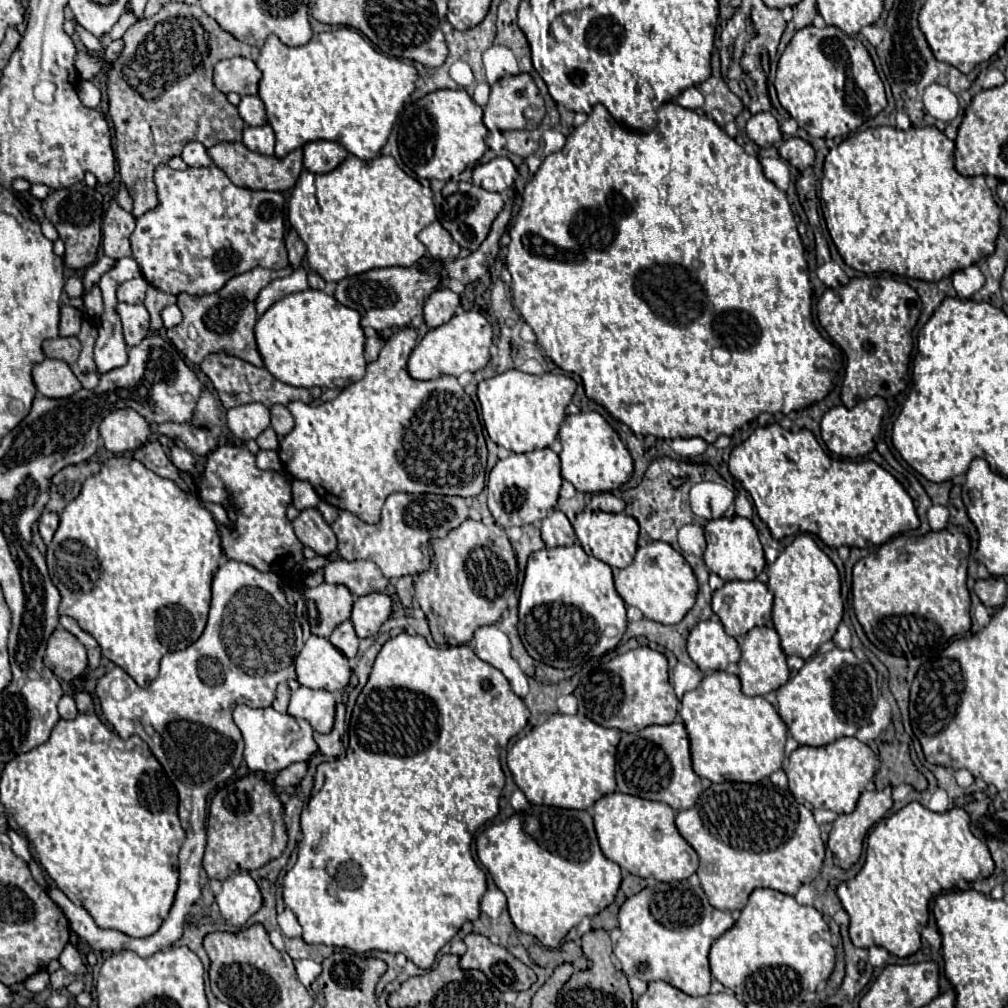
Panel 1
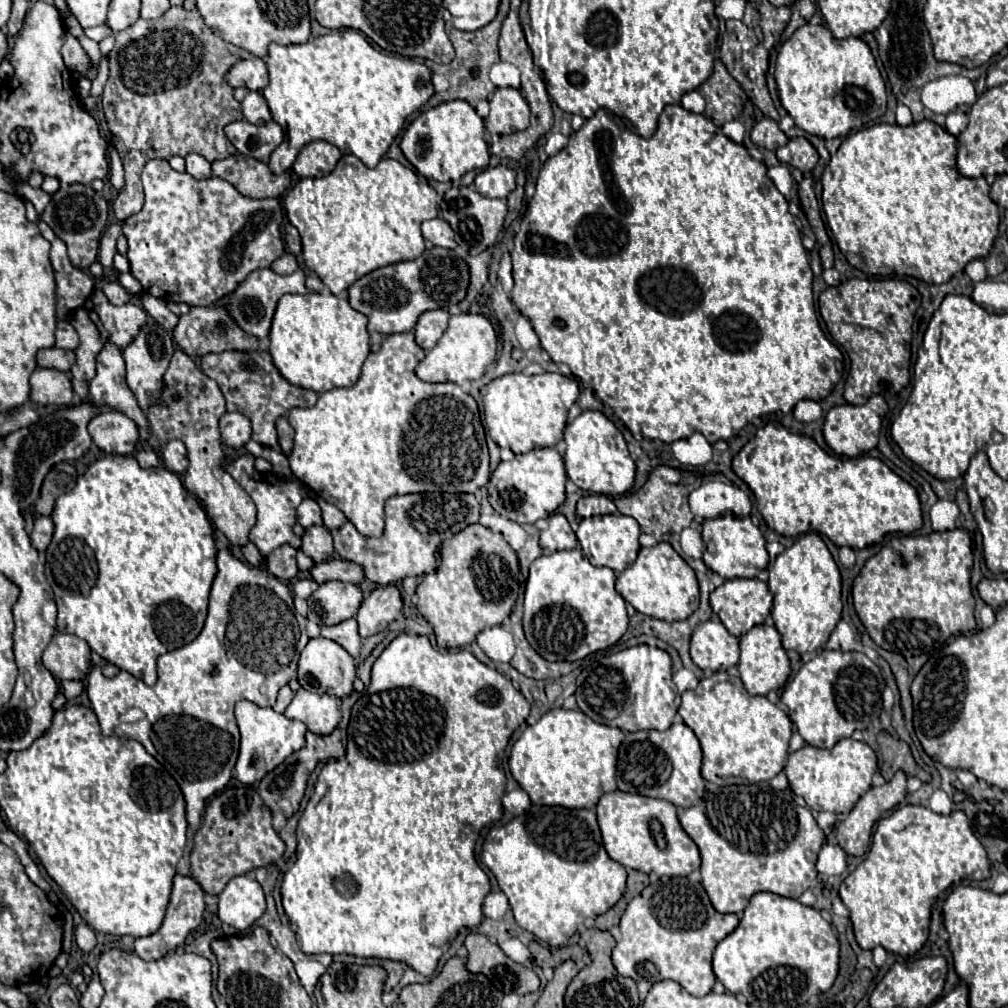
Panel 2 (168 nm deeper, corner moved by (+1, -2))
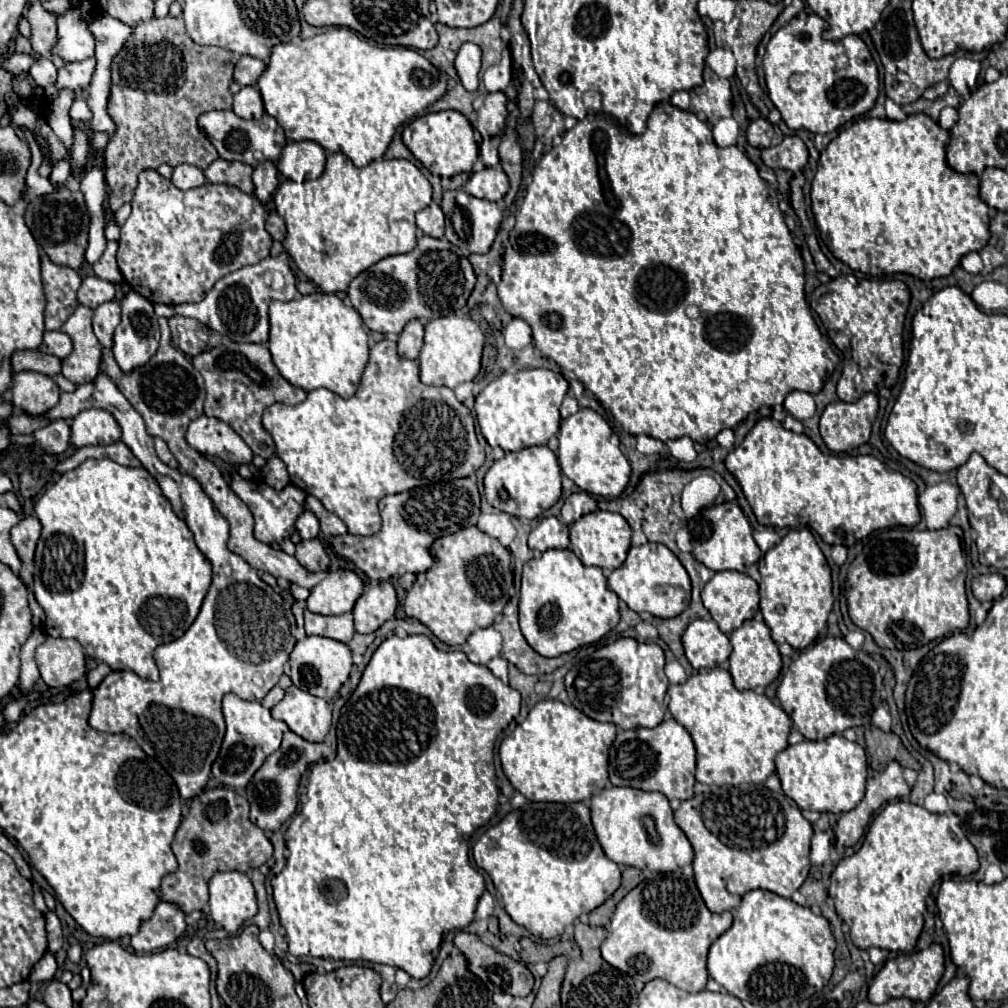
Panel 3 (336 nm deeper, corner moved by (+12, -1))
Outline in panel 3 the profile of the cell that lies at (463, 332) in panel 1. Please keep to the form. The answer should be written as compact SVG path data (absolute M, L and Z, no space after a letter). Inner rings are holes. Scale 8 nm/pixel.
M446 315L426 323L424 347L420 351L420 379L426 385L446 385L454 389L458 383L472 381L480 371L480 357L484 347L484 333L478 323L468 317Z

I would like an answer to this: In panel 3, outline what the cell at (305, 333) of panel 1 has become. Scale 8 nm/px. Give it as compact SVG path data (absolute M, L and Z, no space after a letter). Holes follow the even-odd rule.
M312 293L300 295L292 301L274 301L270 303L270 339L268 349L274 365L286 381L304 391L314 391L318 387L330 389L340 397L352 397L356 393L360 375L368 361L368 335L362 329L362 319L354 307L344 303L336 295Z

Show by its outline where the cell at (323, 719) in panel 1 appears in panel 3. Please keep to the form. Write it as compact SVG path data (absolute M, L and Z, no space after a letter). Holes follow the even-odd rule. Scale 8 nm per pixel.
M292 685L286 689L286 697L272 709L272 717L284 721L306 741L324 741L332 713L324 699L304 693Z

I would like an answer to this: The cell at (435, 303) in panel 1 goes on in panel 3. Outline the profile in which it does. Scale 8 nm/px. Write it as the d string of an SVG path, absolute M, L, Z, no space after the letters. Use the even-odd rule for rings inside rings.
M412 319L398 337L398 353L408 359L416 359L424 343L424 323L420 319Z

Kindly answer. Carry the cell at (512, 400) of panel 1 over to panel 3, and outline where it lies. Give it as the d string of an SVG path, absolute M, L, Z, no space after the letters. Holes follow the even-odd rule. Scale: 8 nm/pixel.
M520 369L516 373L502 373L502 377L494 379L476 397L474 411L478 417L480 433L492 447L502 447L504 451L520 451L532 445L546 445L548 439L558 433L558 425L560 425L558 409L566 393L568 393L568 381L560 373L554 373L550 369Z

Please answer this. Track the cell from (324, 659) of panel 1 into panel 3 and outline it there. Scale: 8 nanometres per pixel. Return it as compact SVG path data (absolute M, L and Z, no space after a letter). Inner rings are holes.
M306 637L294 645L288 663L290 663L290 679L298 689L322 699L332 699L340 691L342 683L348 681L352 669L352 653L348 645L340 641L328 637Z

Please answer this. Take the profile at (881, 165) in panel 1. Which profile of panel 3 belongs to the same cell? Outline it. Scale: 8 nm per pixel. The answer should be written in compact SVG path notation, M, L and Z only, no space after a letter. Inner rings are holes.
M916 113L916 115L908 115L904 121L872 119L872 117L858 119L848 129L844 129L834 141L830 141L826 151L820 153L818 169L816 169L816 175L812 179L812 213L814 213L822 241L830 247L830 251L836 259L844 261L846 265L850 265L856 271L862 271L862 273L874 275L874 277L892 275L892 273L906 273L906 275L914 275L922 281L928 281L928 279L950 275L952 269L960 263L960 259L966 253L980 251L988 243L988 239L990 239L990 231L988 231L990 217L988 217L988 205L982 203L982 199L978 195L978 183L980 181L972 173L964 175L964 173L956 173L954 169L948 167L948 163L946 163L948 137L950 137L950 133L946 129L942 129L936 121L932 121L924 113Z

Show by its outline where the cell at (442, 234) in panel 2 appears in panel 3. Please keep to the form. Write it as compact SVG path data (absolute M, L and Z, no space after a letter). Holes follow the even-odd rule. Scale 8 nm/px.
M430 203L426 209L416 213L416 227L434 239L444 239L444 213L438 203Z

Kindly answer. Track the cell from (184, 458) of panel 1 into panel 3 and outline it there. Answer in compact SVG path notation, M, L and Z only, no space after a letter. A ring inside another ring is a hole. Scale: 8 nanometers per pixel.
M154 439L154 445L156 445L156 453L158 453L160 461L166 463L168 467L172 467L172 469L178 469L178 461L176 461L176 457L170 453L168 445L166 445L162 439Z

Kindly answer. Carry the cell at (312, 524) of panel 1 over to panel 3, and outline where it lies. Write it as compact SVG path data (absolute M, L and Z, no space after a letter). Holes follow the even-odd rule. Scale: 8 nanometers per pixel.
M308 539L308 541L300 541L296 545L296 555L300 565L304 565L310 571L320 571L320 569L328 569L330 559L320 543L320 539Z

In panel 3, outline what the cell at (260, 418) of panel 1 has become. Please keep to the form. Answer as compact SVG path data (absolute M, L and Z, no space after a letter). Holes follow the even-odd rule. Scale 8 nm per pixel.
M198 417L190 423L186 433L188 443L208 457L220 457L226 463L240 465L252 461L250 447L242 441L242 437L226 423L214 417Z

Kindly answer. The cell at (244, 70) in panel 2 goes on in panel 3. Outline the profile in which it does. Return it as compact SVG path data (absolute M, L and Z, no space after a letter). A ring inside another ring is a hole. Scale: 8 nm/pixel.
M244 55L244 57L240 57L240 61L234 67L234 81L240 83L242 87L256 85L256 79L264 71L264 67L266 67L264 61L250 57L250 55Z

